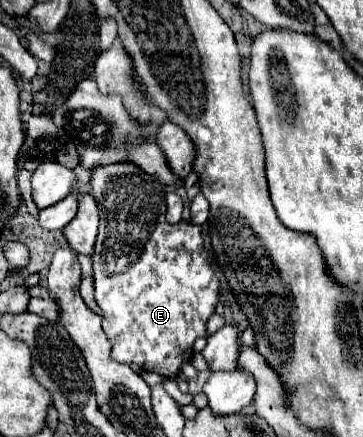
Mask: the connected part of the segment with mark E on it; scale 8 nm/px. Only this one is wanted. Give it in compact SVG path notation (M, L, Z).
M131 162L107 164L107 166L101 166L101 168L95 168L91 172L91 194L97 200L97 206L99 206L99 212L101 212L99 236L97 236L95 252L91 256L93 258L93 270L95 270L95 300L103 308L103 330L105 330L107 338L113 344L113 360L123 362L123 364L139 364L143 370L157 372L157 374L161 374L165 378L173 378L173 376L177 376L181 372L181 366L191 360L191 356L193 356L193 342L197 338L205 338L207 336L207 320L215 314L215 306L219 302L221 284L219 284L219 278L213 272L207 248L203 246L201 226L189 224L185 220L177 222L177 224L169 224L165 220L165 188L161 186L161 182L153 180L153 176L145 174L139 166L135 166Z

